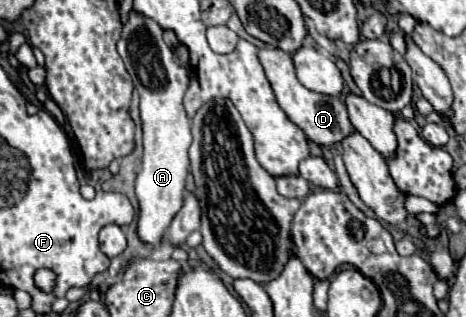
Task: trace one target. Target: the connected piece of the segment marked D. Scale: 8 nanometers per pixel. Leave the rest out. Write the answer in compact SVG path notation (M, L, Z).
M262 48L258 52L260 64L264 66L264 72L272 84L274 96L278 106L286 112L286 116L308 136L308 140L316 142L318 146L326 146L326 148L336 148L346 136L350 136L350 132L356 132L354 126L350 124L348 112L346 112L346 104L340 98L332 98L326 94L318 94L312 92L308 88L304 88L294 72L294 64L292 64L292 56L278 50L278 48Z

